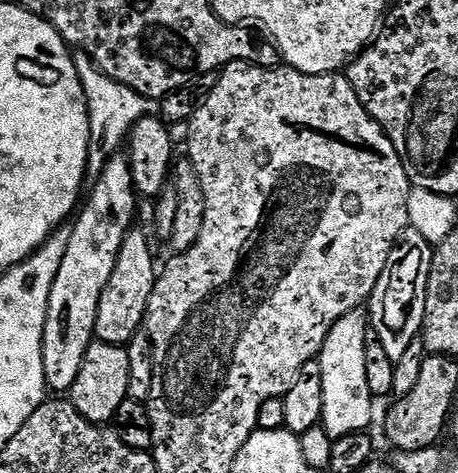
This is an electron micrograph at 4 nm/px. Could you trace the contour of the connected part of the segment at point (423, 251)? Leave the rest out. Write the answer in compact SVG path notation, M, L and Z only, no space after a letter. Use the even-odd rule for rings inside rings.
M408 225L401 231L401 237L393 245L389 253L389 261L385 261L385 269L377 281L369 300L369 327L370 330L377 333L377 341L385 348L385 353L396 363L401 361L405 349L413 345L415 339L423 334L423 322L425 321L425 293L429 285L429 269L431 268L431 257L433 254L433 245L421 237L417 229Z

